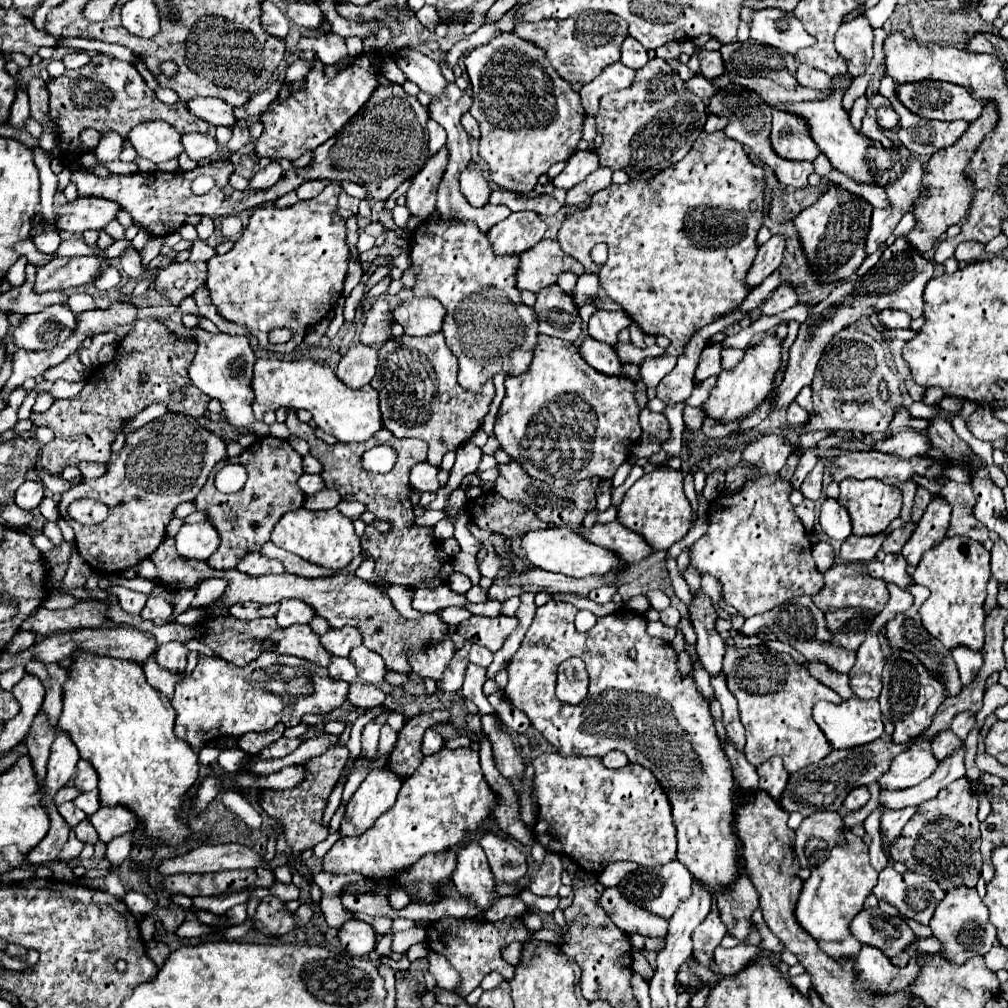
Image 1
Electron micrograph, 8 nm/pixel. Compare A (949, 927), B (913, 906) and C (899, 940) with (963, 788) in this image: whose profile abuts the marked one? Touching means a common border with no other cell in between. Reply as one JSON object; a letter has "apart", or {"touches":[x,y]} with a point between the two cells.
{"A":{"touches":[960,885]},"B":{"touches":[928,877]},"C":"apart"}

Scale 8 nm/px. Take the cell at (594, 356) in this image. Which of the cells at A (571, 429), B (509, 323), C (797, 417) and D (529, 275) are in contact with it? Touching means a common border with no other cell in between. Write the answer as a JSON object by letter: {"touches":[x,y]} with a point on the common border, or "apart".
{"A":{"touches":[594,367]},"B":"apart","C":"apart","D":"apart"}

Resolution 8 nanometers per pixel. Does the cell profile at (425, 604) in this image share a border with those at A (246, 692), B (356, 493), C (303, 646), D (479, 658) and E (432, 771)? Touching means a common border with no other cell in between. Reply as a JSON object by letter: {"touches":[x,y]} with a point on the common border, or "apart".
{"A":"apart","B":{"touches":[433,586]},"C":"apart","D":"apart","E":"apart"}

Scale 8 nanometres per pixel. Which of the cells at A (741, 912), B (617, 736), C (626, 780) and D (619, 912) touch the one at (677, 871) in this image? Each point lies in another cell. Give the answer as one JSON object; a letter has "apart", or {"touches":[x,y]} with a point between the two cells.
{"A":"apart","B":{"touches":[687,868]},"C":{"touches":[658,865]},"D":{"touches":[639,906]}}

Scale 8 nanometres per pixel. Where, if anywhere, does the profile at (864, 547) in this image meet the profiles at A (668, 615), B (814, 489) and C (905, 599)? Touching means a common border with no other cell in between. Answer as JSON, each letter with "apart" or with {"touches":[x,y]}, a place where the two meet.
{"A":"apart","B":"apart","C":"apart"}

